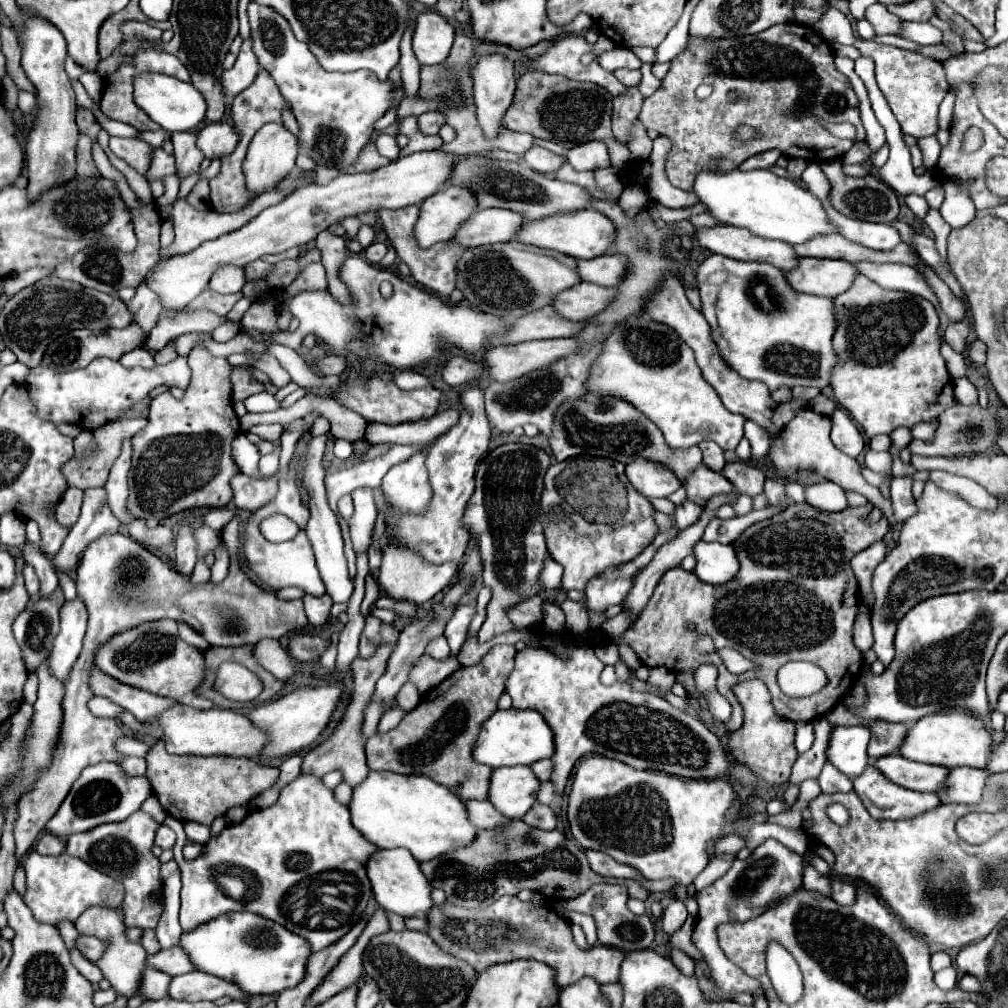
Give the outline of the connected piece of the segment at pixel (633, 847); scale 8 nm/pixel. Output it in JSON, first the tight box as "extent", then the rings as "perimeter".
{"extent":[567,755,735,885],"perimeter":[[[589,755],[581,759],[575,771],[567,817],[571,835],[583,849],[605,851],[615,861],[639,869],[647,879],[659,881],[673,877],[679,885],[691,885],[709,861],[705,855],[707,841],[735,831],[733,825],[725,823],[733,795],[735,791],[727,779],[683,779],[659,771],[639,771],[603,755]]]}

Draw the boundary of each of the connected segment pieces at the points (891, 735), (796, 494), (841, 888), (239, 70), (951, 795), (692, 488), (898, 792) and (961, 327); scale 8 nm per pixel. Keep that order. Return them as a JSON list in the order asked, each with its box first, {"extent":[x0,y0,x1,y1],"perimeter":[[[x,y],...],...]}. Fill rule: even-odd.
[{"extent":[869,723,907,759],"perimeter":[[[893,723],[893,731],[873,731],[871,743],[869,743],[869,757],[879,759],[885,755],[899,753],[905,735],[907,735],[907,725],[905,723]]]},{"extent":[785,483,805,503],"perimeter":[[[785,483],[785,495],[791,497],[795,503],[805,503],[805,495],[803,495],[803,485],[801,483]]]},{"extent":[833,881,855,905],"perimeter":[[[833,881],[833,899],[839,905],[853,905],[855,903],[855,885],[847,881]]]},{"extent":[221,39,259,99],"perimeter":[[[245,39],[241,45],[241,51],[237,55],[237,63],[229,71],[225,71],[221,77],[225,97],[231,99],[237,93],[241,93],[243,89],[247,89],[257,73],[259,73],[259,61],[253,53],[253,41]]]},{"extent":[939,767,993,805],"perimeter":[[[975,767],[951,769],[951,781],[947,781],[947,789],[939,791],[943,793],[943,803],[967,803],[967,805],[981,803],[985,783],[991,775],[993,773],[989,769]]]},{"extent":[683,465,735,507],"perimeter":[[[699,465],[699,469],[695,469],[695,473],[691,473],[691,477],[687,477],[683,487],[687,489],[689,501],[693,501],[701,507],[705,507],[707,501],[715,495],[727,495],[727,493],[735,491],[735,487],[721,473],[711,471],[705,465]]]},{"extent":[855,765,941,819],"perimeter":[[[869,765],[863,775],[855,777],[855,791],[859,793],[859,797],[865,805],[875,805],[875,811],[879,811],[881,819],[909,819],[909,817],[917,817],[917,815],[927,813],[941,805],[941,799],[937,793],[919,793],[919,791],[905,789],[905,787],[889,781],[873,765]]]},{"extent":[945,321,969,353],"perimeter":[[[959,321],[959,323],[949,323],[945,331],[945,341],[957,351],[965,353],[967,351],[967,337],[969,337],[969,323]]]}]

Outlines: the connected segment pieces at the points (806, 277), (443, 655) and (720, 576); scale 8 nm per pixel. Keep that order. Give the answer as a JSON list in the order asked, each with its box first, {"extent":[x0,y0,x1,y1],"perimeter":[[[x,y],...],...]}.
[{"extent":[787,257,859,297],"perimeter":[[[803,257],[799,269],[787,271],[791,287],[799,289],[799,293],[815,293],[823,297],[837,297],[839,293],[845,293],[857,275],[859,271],[849,261],[815,257]]]},{"extent":[427,635,451,659],"perimeter":[[[441,635],[435,641],[431,641],[431,645],[427,645],[427,655],[431,655],[433,659],[447,659],[451,655],[451,649],[447,645],[447,639]]]},{"extent":[693,541,739,585],"perimeter":[[[699,541],[695,545],[695,557],[697,567],[693,573],[711,585],[723,585],[731,581],[739,571],[739,559],[733,545]]]}]

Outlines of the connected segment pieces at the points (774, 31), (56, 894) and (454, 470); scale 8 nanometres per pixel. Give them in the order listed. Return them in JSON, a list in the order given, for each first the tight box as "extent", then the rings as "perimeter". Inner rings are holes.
[{"extent":[637,23,865,191],"perimeter":[[[783,23],[773,25],[771,29],[765,29],[763,33],[751,35],[751,37],[739,37],[739,39],[723,39],[723,41],[691,41],[687,49],[673,59],[673,65],[663,79],[659,91],[655,91],[649,99],[645,99],[641,113],[637,117],[643,127],[655,129],[659,135],[669,137],[675,143],[673,153],[667,161],[667,175],[669,181],[683,189],[691,191],[695,177],[699,171],[715,169],[715,159],[719,159],[717,165],[723,165],[723,171],[739,167],[745,159],[749,159],[755,153],[763,153],[767,149],[779,149],[785,157],[801,157],[807,161],[827,161],[819,157],[843,157],[855,143],[865,141],[865,129],[859,117],[859,99],[849,83],[849,79],[835,69],[833,63],[833,51],[831,45],[815,33],[807,25],[797,23]],[[701,83],[709,83],[713,87],[713,95],[705,101],[695,99],[695,89]],[[813,115],[819,115],[831,123],[843,123],[849,121],[857,127],[855,141],[843,141],[833,137],[825,127],[821,127]],[[739,123],[749,123],[759,131],[759,137],[747,143],[737,143],[733,139],[733,129]]]},{"extent":[23,853,125,925],"perimeter":[[[29,853],[23,861],[27,873],[27,891],[23,895],[25,905],[33,911],[33,917],[39,923],[57,925],[61,921],[75,923],[77,917],[87,911],[89,907],[107,907],[107,909],[121,909],[125,887],[121,881],[107,877],[99,869],[91,867],[89,863],[71,857],[69,853],[61,853],[57,857],[45,857],[39,853]]]},{"extent":[375,385,491,565],"perimeter":[[[475,385],[465,389],[463,405],[465,405],[465,411],[461,413],[459,423],[449,433],[439,437],[427,451],[427,471],[429,471],[429,481],[433,487],[433,501],[427,509],[427,513],[423,513],[421,519],[413,519],[411,515],[405,515],[399,519],[397,511],[393,511],[387,505],[385,497],[381,493],[375,495],[377,509],[385,515],[385,523],[387,523],[385,537],[399,537],[399,541],[403,541],[403,545],[411,545],[411,549],[423,553],[423,557],[435,565],[445,563],[445,561],[461,561],[465,555],[471,535],[465,529],[461,519],[463,519],[467,501],[475,489],[477,463],[489,451],[491,427],[485,417],[481,389]]]}]

